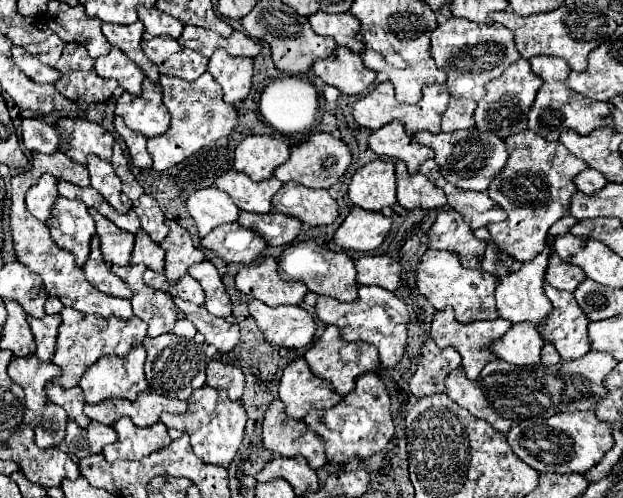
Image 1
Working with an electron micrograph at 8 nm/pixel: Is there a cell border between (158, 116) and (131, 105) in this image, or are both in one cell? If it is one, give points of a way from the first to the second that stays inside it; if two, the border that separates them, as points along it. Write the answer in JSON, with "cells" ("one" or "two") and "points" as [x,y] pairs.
{"cells":"one","points":[[141,118]]}

